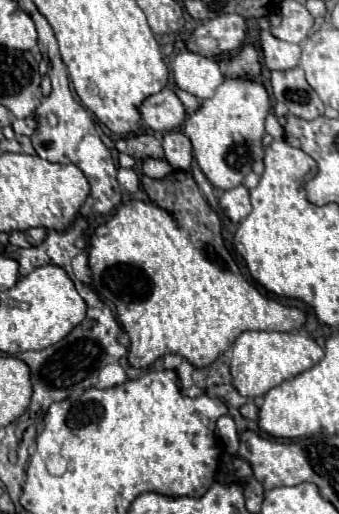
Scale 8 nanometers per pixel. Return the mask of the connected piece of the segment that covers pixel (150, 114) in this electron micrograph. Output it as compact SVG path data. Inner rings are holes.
M164 87L160 93L148 97L140 105L140 113L142 113L144 125L148 125L150 129L160 131L160 133L178 129L186 119L186 109L184 109L182 101L168 87Z

